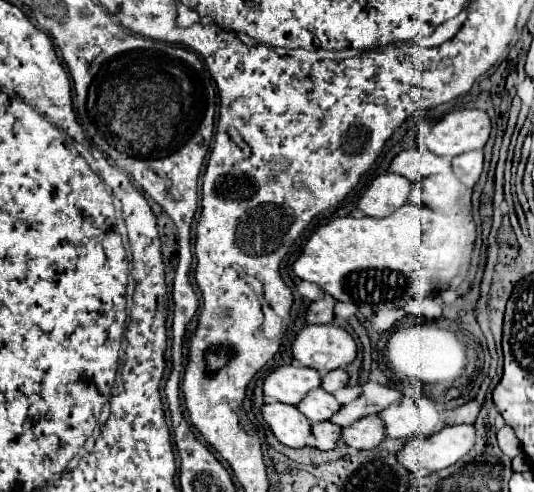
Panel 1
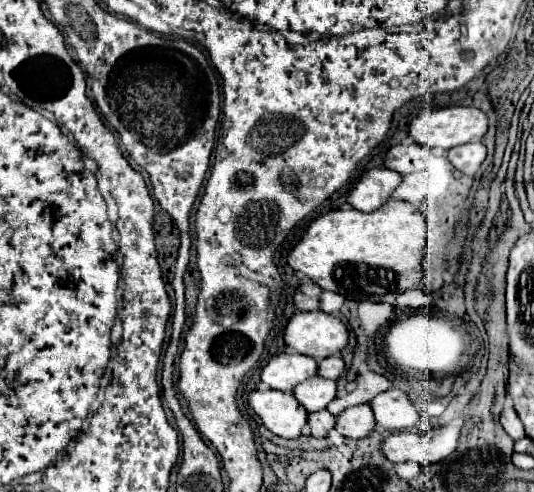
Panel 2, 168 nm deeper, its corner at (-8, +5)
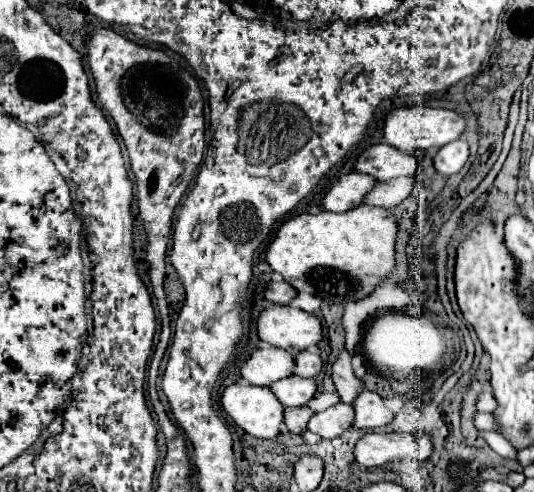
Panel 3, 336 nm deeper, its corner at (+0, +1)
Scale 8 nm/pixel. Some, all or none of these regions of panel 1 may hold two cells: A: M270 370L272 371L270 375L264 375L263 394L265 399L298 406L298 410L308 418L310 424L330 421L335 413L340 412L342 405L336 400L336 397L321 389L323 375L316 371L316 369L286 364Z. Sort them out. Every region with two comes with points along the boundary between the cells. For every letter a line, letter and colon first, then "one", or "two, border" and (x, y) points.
A: two, border (320, 388), (317, 387), (308, 392), (297, 405)

